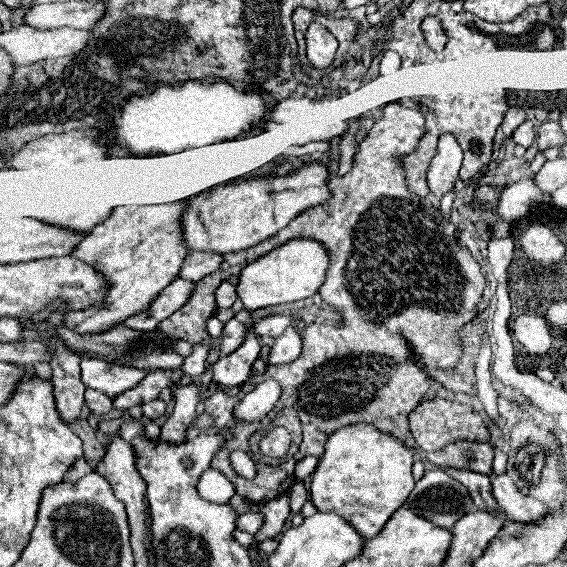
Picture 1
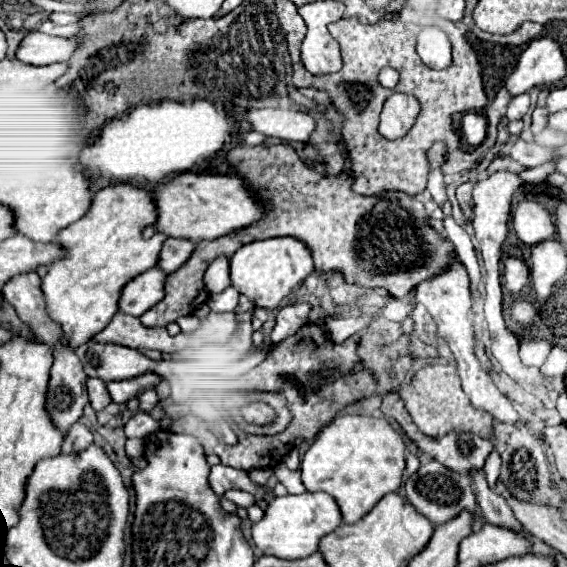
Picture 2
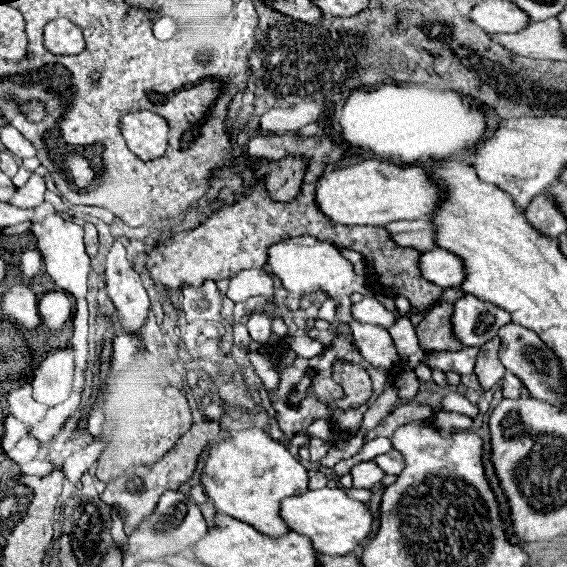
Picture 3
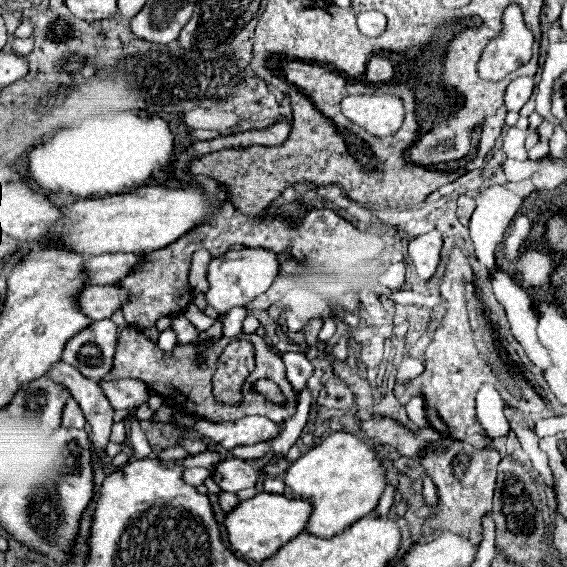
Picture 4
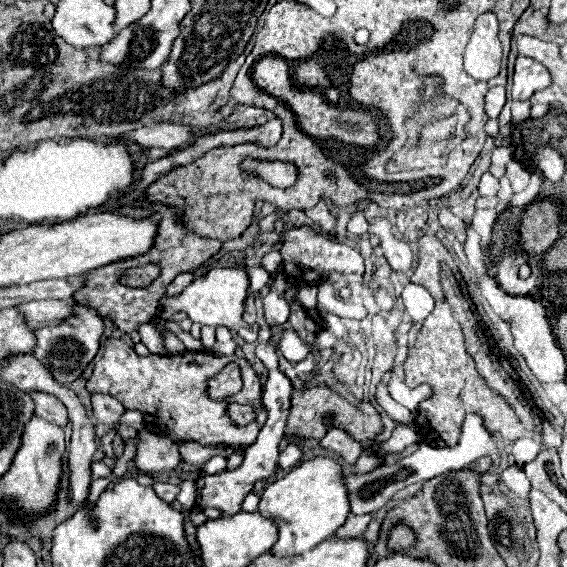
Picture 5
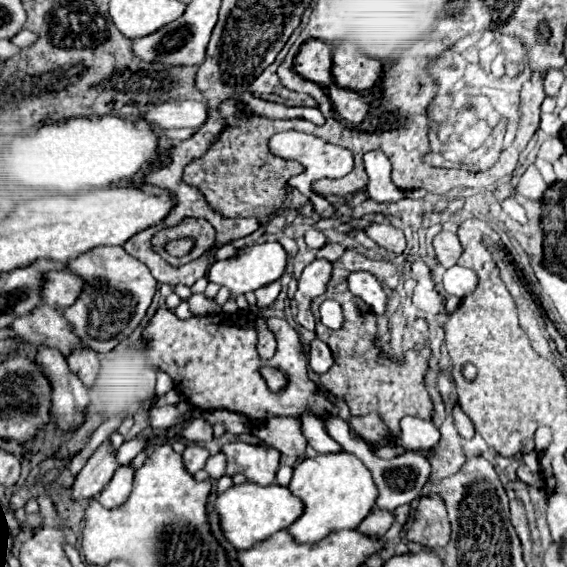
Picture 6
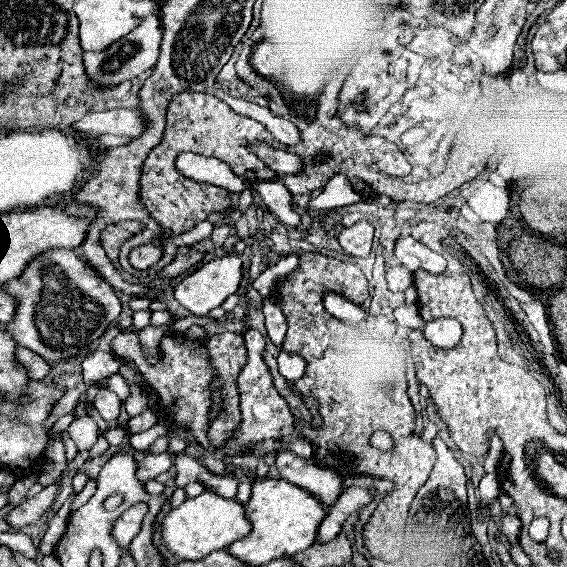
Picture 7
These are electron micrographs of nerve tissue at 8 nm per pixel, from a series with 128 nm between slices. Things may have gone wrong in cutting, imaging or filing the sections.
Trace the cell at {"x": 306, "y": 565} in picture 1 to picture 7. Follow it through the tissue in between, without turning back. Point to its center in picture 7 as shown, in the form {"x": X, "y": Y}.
{"x": 202, "y": 525}

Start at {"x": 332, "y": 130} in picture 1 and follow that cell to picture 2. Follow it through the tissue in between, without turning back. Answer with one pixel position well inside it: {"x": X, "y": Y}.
{"x": 295, "y": 126}

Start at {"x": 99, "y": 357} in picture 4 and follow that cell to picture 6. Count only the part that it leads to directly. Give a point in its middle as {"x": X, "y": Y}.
{"x": 118, "y": 292}

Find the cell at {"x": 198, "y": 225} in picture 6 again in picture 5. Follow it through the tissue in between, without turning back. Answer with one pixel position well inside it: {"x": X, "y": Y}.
{"x": 138, "y": 277}

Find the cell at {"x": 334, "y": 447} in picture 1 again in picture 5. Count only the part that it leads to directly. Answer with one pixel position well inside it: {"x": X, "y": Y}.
{"x": 309, "y": 501}

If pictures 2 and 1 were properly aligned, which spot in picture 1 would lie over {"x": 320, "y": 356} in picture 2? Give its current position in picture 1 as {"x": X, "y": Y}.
{"x": 324, "y": 377}

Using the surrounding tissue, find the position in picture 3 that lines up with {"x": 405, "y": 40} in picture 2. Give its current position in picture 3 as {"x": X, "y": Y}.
{"x": 119, "y": 66}

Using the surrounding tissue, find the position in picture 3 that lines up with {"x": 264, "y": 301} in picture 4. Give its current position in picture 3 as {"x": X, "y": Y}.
{"x": 305, "y": 297}

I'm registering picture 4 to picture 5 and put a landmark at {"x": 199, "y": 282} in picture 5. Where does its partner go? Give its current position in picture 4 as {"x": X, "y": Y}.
{"x": 218, "y": 264}

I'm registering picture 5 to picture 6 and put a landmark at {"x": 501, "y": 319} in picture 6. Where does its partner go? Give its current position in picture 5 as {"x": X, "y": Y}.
{"x": 458, "y": 338}

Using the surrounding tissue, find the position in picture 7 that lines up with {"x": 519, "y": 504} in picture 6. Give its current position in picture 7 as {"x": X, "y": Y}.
{"x": 484, "y": 501}

